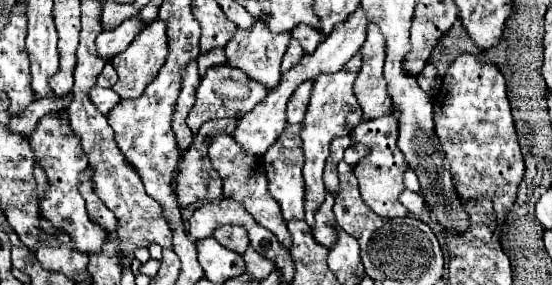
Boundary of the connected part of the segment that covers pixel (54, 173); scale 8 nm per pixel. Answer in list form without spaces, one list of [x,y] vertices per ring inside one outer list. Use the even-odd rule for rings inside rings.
[[[48,113],[38,121],[36,129],[32,131],[30,147],[34,151],[36,163],[44,169],[50,185],[48,193],[40,201],[42,217],[46,217],[54,227],[66,231],[72,237],[76,249],[84,253],[94,253],[96,249],[100,249],[100,245],[104,245],[106,231],[88,217],[84,199],[78,191],[78,175],[88,167],[88,157],[84,155],[80,145],[80,135],[74,129],[70,129],[68,121],[60,119],[60,115]]]

